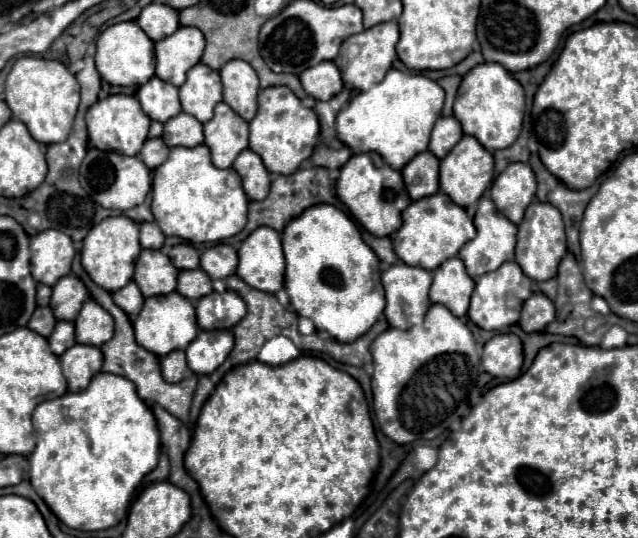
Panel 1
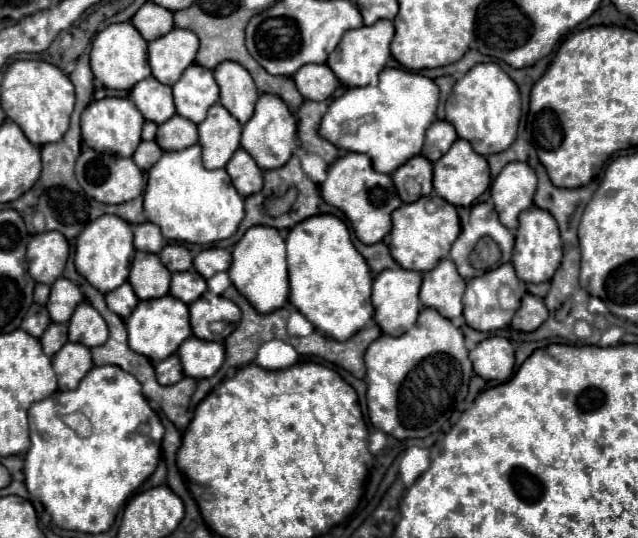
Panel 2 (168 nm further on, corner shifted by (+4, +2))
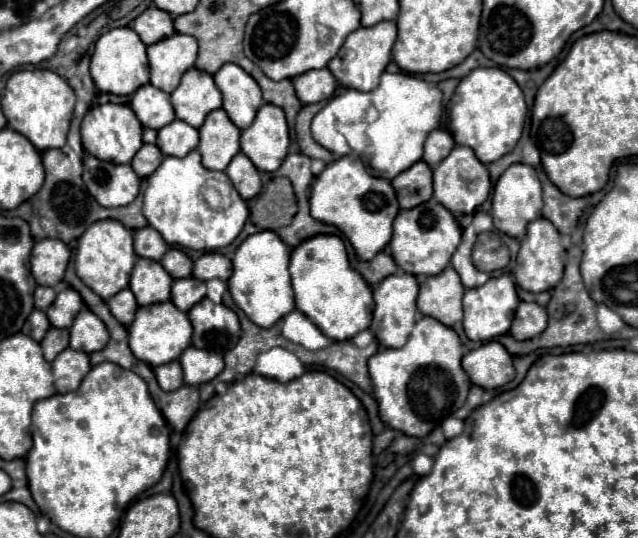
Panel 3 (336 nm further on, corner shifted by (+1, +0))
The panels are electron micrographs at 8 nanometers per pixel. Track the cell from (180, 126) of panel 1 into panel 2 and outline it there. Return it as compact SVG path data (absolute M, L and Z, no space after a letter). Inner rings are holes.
M175 114L167 122L159 124L155 142L163 150L183 150L183 148L189 148L191 144L197 142L197 126L191 120Z

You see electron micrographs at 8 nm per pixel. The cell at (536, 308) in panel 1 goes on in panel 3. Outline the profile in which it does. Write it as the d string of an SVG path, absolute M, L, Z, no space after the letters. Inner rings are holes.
M520 302L510 334L516 340L528 340L538 336L546 328L546 322L548 322L546 308L542 308L536 302Z

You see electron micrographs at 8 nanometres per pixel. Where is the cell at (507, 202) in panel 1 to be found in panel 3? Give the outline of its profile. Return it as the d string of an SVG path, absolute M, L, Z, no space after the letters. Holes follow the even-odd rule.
M512 164L510 168L506 168L506 172L498 178L492 194L490 214L494 218L494 226L512 238L522 238L528 222L538 218L540 210L542 210L542 186L536 176L536 170L528 164Z

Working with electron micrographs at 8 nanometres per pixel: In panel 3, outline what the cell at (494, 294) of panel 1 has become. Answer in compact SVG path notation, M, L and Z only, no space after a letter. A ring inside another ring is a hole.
M502 274L498 278L490 278L484 286L468 288L464 294L464 332L470 340L488 342L496 336L502 336L510 330L510 322L514 318L514 310L520 298L516 294L516 284L510 274Z

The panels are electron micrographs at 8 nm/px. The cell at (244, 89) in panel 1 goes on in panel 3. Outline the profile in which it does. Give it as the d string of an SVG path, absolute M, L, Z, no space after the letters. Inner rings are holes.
M224 64L216 74L214 82L224 96L222 108L230 120L240 128L248 128L254 122L258 108L262 106L262 90L258 82L246 74L238 64Z

